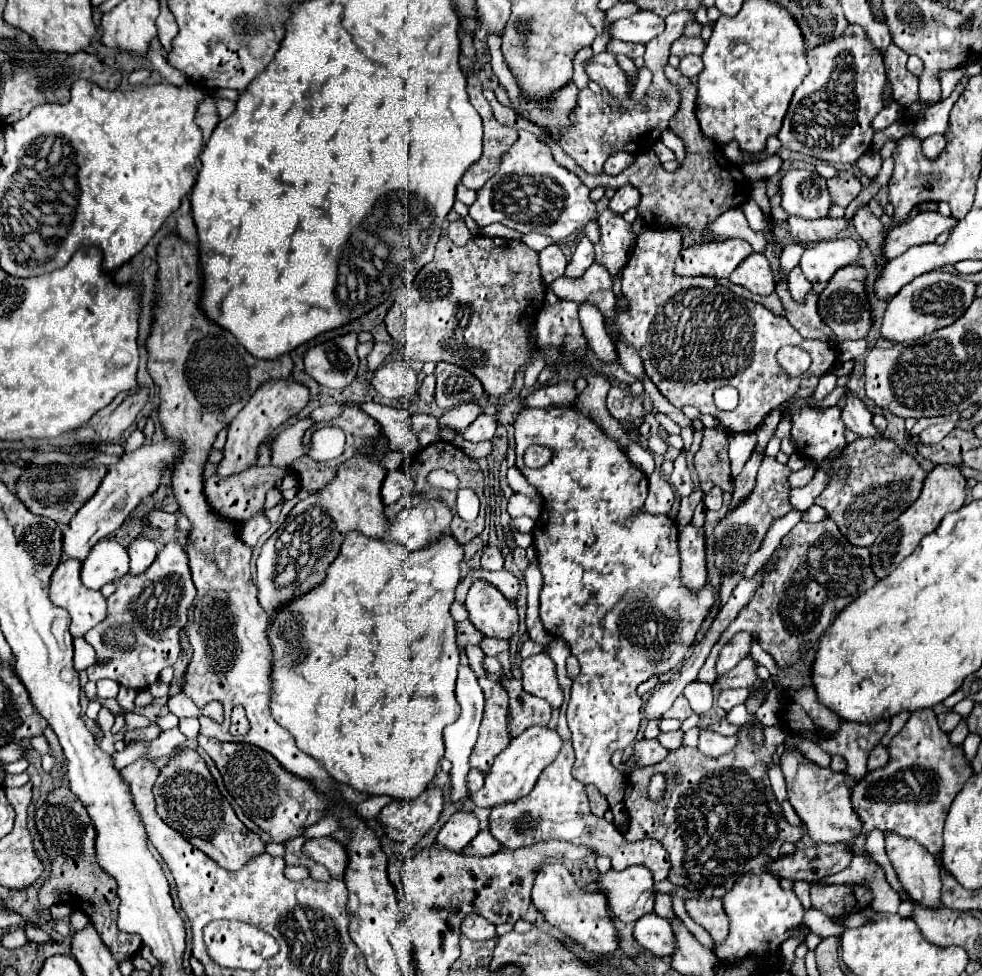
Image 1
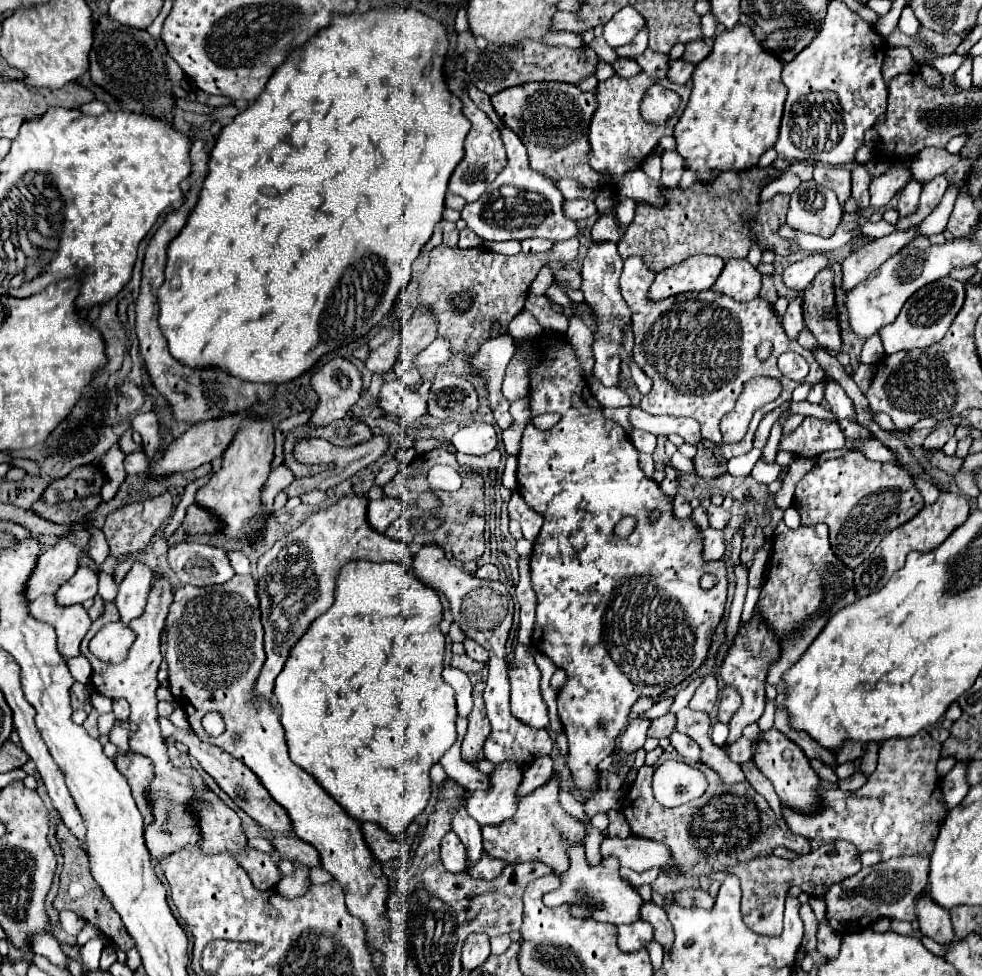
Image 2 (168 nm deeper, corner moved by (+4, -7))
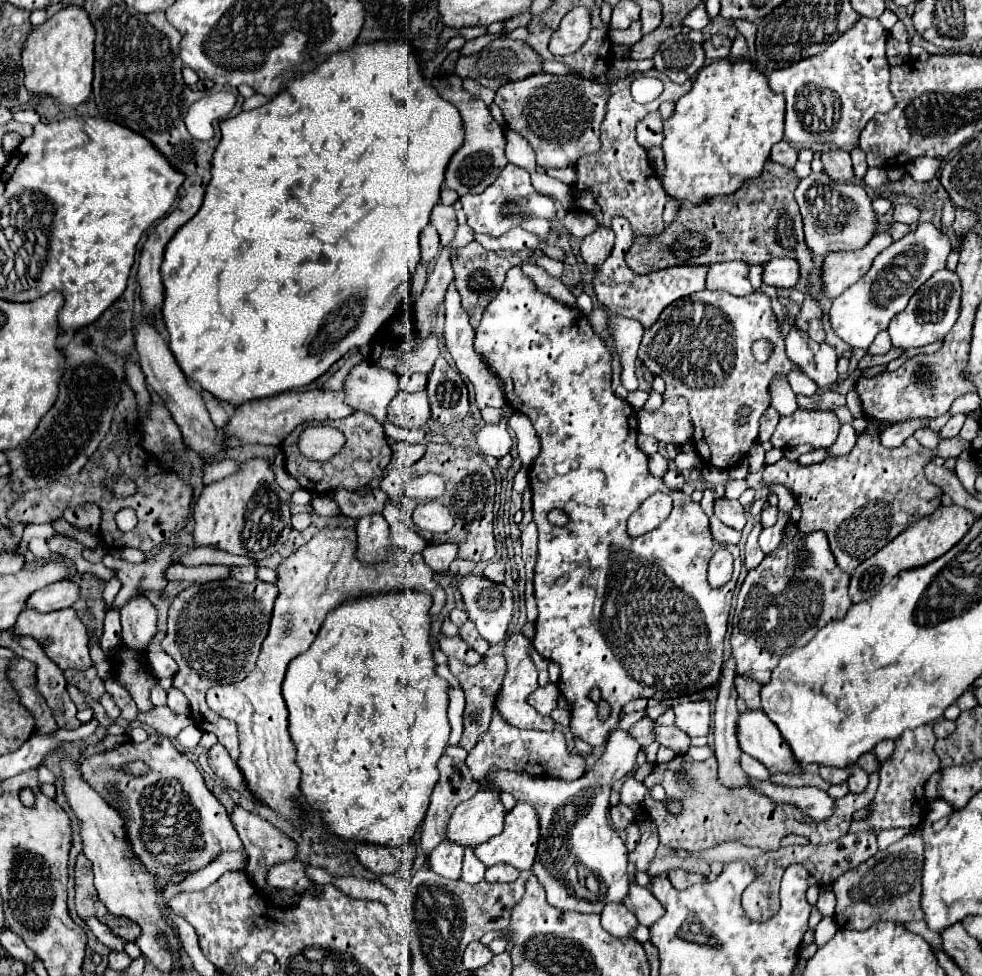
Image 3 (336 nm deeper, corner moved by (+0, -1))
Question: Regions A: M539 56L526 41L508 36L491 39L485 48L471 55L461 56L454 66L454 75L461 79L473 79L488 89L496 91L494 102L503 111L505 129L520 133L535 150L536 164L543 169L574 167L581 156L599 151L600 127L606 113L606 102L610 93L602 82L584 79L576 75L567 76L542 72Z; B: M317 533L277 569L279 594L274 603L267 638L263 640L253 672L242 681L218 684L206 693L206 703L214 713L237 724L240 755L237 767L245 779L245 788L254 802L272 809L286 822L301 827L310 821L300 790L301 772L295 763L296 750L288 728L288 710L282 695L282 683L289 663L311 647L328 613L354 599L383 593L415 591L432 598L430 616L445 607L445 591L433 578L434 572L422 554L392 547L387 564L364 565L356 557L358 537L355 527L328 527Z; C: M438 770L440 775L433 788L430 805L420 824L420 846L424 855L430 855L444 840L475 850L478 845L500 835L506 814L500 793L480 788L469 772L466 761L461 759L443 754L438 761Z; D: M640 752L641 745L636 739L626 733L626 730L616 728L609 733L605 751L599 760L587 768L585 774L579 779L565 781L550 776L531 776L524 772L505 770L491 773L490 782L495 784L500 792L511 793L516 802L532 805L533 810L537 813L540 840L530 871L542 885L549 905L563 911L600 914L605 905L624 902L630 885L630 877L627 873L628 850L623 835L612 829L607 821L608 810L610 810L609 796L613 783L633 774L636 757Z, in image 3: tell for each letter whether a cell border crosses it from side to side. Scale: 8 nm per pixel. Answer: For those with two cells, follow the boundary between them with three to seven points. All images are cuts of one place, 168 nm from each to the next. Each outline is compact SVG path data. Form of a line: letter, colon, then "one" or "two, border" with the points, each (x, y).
A: two, border (541, 72), (530, 73), (519, 80), (509, 80), (495, 90)
B: one
C: two, border (480, 788), (473, 796), (461, 802), (449, 814), (444, 830), (444, 839)
D: one

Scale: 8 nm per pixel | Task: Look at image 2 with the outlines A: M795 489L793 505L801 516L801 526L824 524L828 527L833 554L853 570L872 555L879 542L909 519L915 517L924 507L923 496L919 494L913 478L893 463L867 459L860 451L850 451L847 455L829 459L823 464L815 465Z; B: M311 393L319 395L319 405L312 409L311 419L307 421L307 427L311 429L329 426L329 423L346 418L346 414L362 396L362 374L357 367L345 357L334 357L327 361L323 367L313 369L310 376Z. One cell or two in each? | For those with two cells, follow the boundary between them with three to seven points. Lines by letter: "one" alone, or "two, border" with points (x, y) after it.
A: one
B: one

